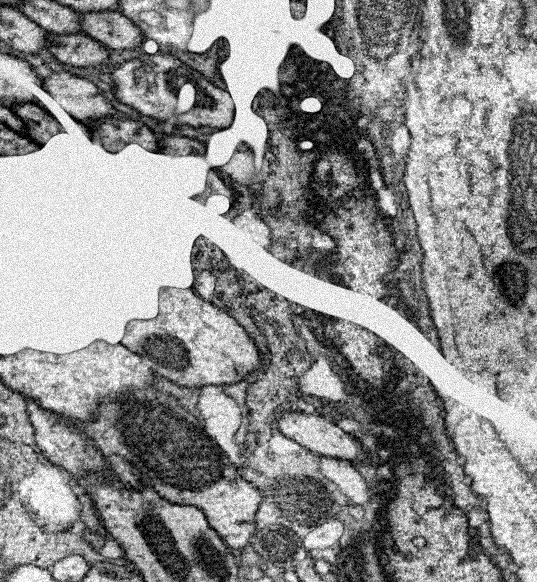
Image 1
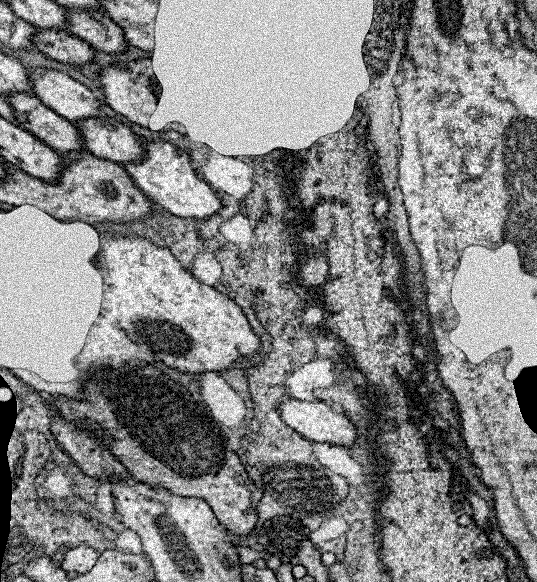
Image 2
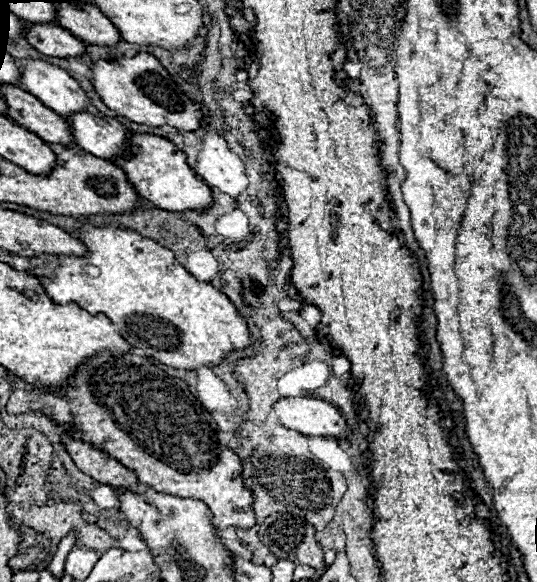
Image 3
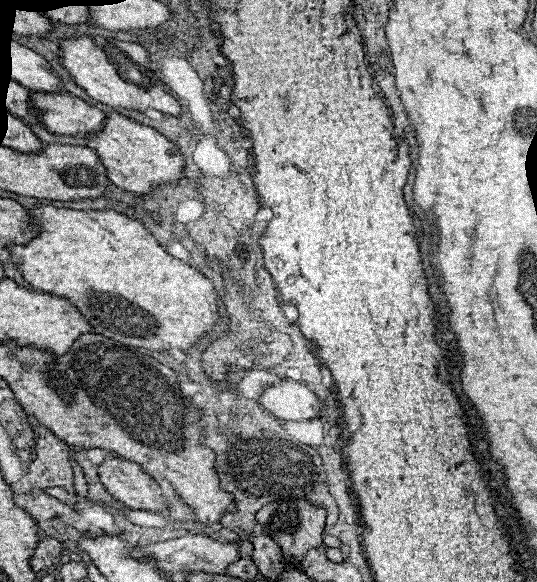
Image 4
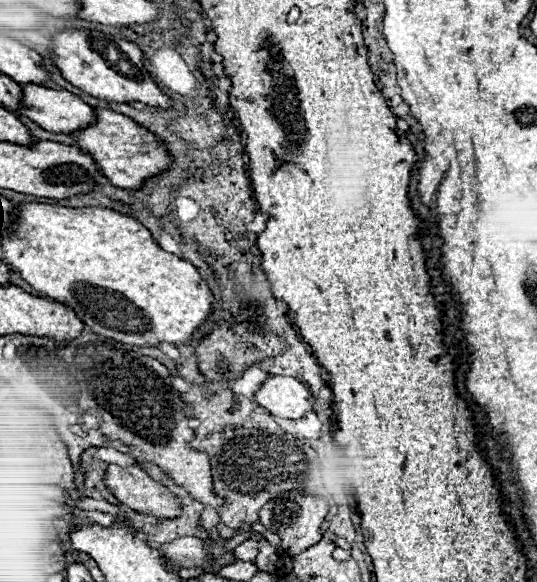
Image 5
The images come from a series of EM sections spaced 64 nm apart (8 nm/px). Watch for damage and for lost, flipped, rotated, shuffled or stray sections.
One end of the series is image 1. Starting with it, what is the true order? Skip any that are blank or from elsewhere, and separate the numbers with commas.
1, 2, 3, 4, 5

